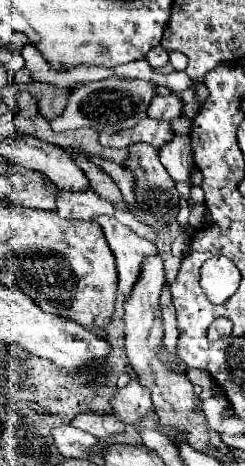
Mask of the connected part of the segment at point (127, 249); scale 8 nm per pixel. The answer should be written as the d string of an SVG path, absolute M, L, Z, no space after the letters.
M98 217L96 223L102 227L104 237L116 257L116 269L118 269L118 289L128 299L132 295L134 285L140 279L142 273L142 261L150 255L158 255L158 249L154 243L138 237L132 229L118 223L114 217Z

